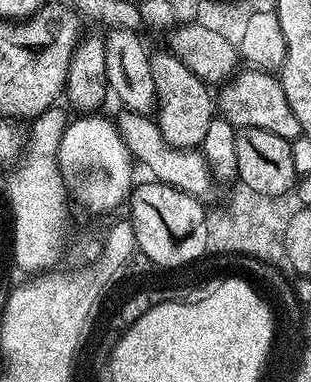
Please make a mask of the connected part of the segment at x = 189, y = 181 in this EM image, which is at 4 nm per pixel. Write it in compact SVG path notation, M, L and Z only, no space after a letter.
M125 109L119 112L119 115L116 115L116 122L118 130L122 132L122 140L126 142L131 156L139 164L142 162L148 170L154 171L153 178L157 182L167 183L195 197L203 197L202 195L209 193L212 176L210 166L202 156L201 150L173 147L171 143L164 141L164 133L160 133L157 122L149 115L140 115Z

